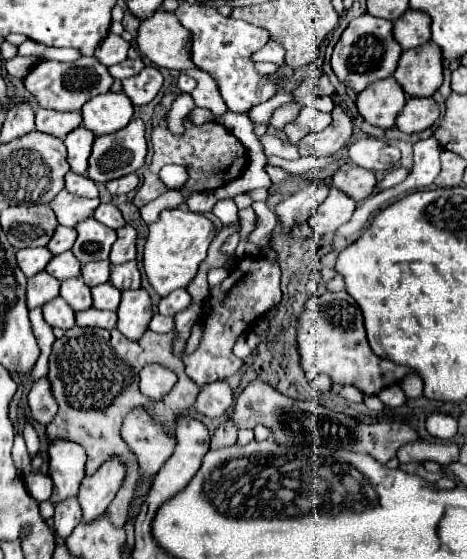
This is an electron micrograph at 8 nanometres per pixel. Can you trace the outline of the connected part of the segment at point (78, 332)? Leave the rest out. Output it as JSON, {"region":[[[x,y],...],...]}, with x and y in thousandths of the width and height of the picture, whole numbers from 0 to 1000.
{"region":[[[158,583],[116,612],[107,633],[103,683],[111,691],[111,705],[128,733],[116,744],[116,751],[99,762],[99,784],[107,794],[116,787],[150,787],[171,794],[188,812],[188,826],[184,826],[188,852],[197,852],[231,819],[253,816],[261,823],[261,830],[270,834],[270,852],[261,873],[253,877],[248,891],[236,902],[236,912],[227,912],[244,941],[261,941],[261,930],[270,930],[278,880],[287,880],[287,859],[296,859],[296,826],[287,823],[278,801],[270,801],[270,791],[261,787],[253,766],[270,737],[278,737],[287,723],[313,723],[321,730],[321,712],[296,698],[296,665],[313,651],[343,651],[381,673],[373,694],[330,726],[338,737],[351,737],[360,744],[373,741],[373,733],[403,730],[424,705],[424,691],[394,669],[394,648],[368,637],[364,630],[368,605],[373,594],[334,597],[317,590],[300,608],[274,608],[253,590]]]}

